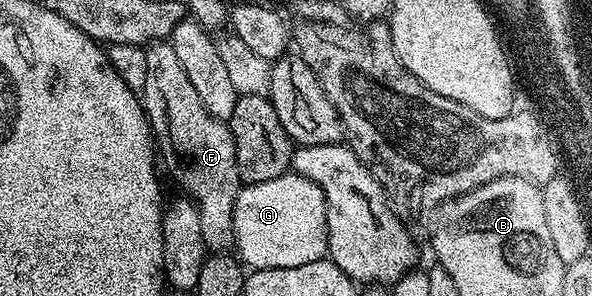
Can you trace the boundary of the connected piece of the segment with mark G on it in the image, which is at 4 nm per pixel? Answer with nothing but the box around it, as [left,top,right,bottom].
[232,170,328,270]

